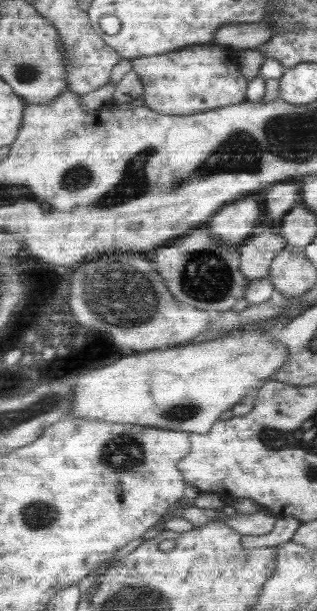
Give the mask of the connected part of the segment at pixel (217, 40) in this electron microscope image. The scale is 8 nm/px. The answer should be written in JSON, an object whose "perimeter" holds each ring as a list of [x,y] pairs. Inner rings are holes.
{"perimeter":[[[269,22],[225,23],[215,29],[211,43],[219,46],[231,46],[234,50],[254,49],[267,43],[275,36],[275,28]]]}

